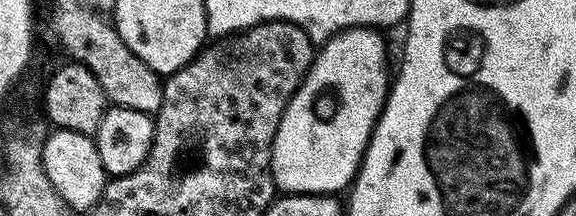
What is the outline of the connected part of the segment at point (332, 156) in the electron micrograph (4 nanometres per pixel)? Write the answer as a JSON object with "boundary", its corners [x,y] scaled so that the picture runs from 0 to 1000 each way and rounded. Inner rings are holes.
{"boundary":[[[611,120],[580,162],[557,231],[554,218],[535,347],[521,375],[493,509],[472,653],[472,806],[604,806],[616,829],[646,597],[667,514],[675,412],[674,231],[656,144],[639,120]]]}

